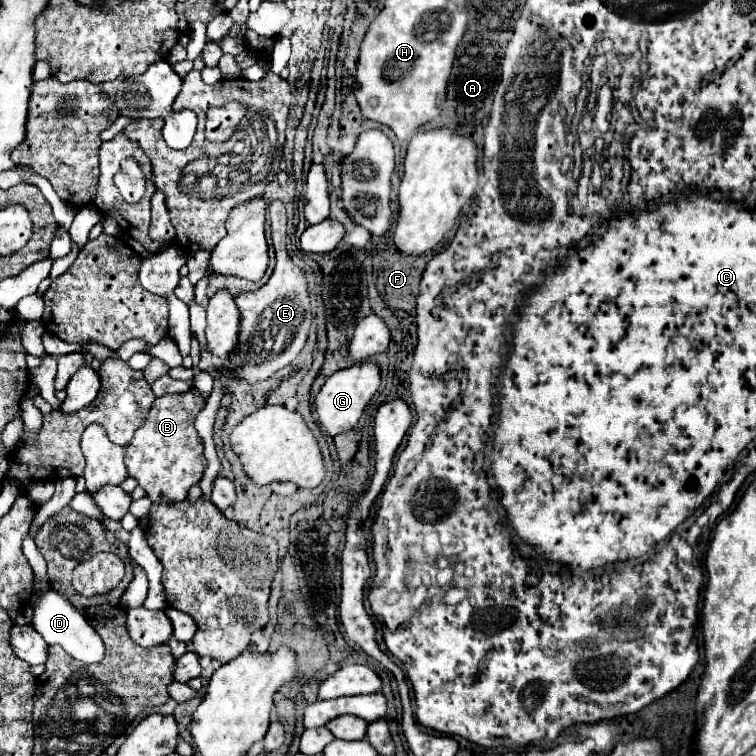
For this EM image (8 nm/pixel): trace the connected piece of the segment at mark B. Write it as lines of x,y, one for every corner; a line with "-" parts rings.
197,389
157,397
147,419
125,447
127,473
139,483
139,487
153,503
179,503
187,497
189,489
201,481
205,457
193,421
203,407
205,399
199,395

